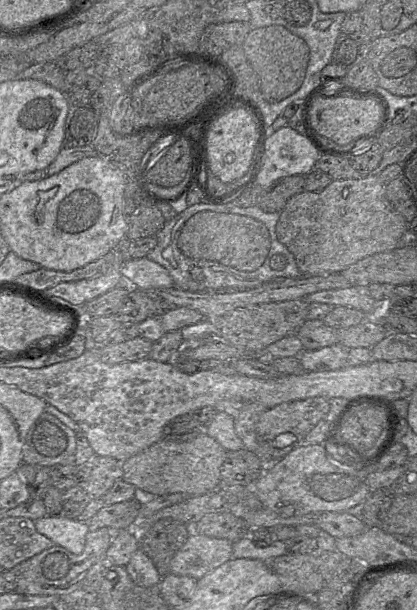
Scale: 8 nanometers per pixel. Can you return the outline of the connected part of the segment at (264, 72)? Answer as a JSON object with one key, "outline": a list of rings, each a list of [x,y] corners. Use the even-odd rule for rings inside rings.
{"outline":[[[281,25],[252,28],[242,43],[247,60],[260,81],[261,99],[276,103],[294,94],[303,84],[310,48],[301,37]]]}

